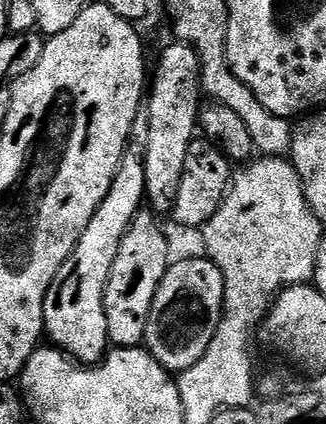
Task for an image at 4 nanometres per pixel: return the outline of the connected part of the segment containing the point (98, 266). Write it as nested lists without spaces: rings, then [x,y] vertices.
[[[142,109],[134,117],[128,143],[124,146],[118,173],[114,173],[114,185],[102,205],[90,217],[86,233],[78,237],[78,245],[66,257],[62,269],[54,277],[44,302],[44,333],[51,346],[61,350],[80,365],[96,365],[109,350],[104,294],[114,257],[118,257],[118,245],[126,235],[136,212],[146,203],[146,145],[148,144],[148,113]]]

